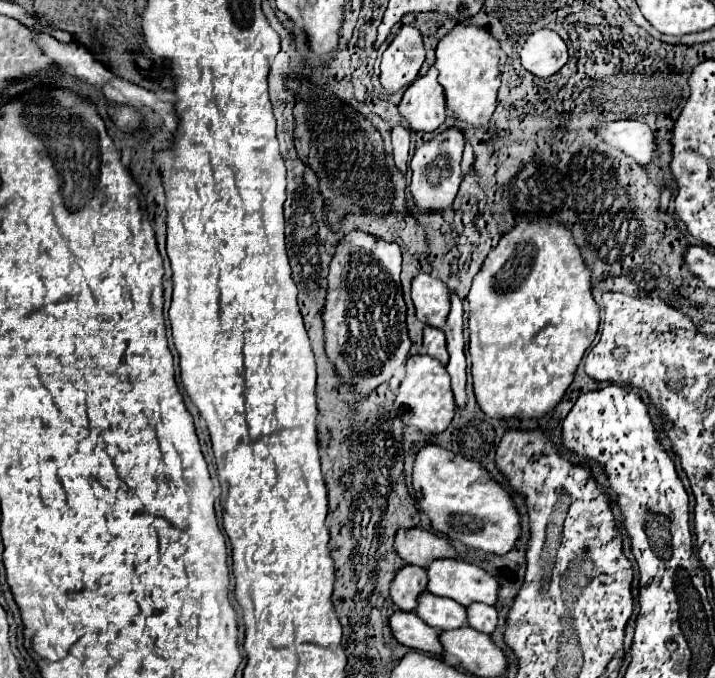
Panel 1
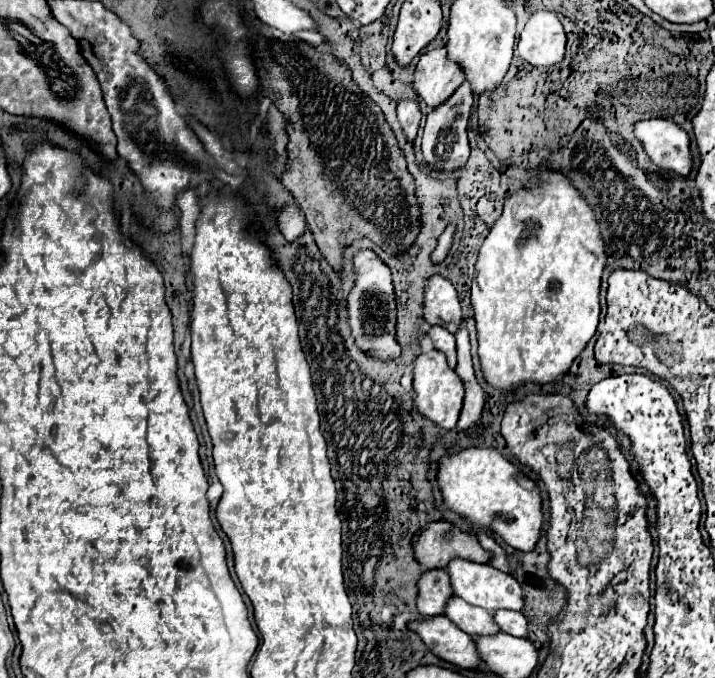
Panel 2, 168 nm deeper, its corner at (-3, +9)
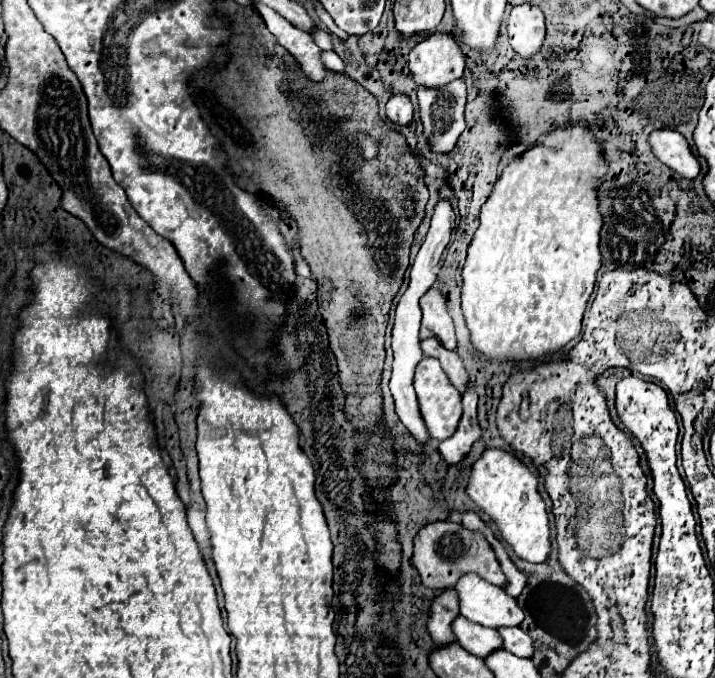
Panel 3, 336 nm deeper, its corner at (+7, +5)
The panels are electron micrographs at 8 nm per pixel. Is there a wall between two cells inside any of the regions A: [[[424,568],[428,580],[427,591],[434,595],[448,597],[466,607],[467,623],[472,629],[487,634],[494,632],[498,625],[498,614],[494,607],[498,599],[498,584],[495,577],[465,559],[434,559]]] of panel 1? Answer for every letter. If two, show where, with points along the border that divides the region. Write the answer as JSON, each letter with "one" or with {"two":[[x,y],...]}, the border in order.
{"A":{"two":[[493,606],[474,600],[467,607]]}}

